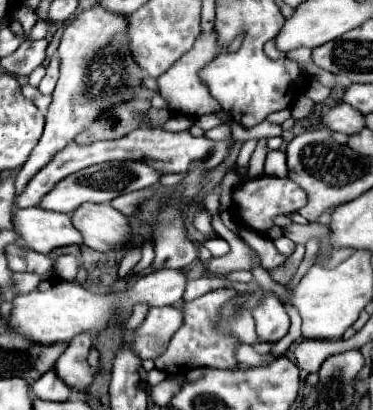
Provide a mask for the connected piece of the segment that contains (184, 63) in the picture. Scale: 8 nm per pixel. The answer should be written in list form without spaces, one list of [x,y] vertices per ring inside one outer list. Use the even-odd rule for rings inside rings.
[[[211,29],[211,31],[201,31],[201,35],[195,39],[195,45],[189,53],[185,53],[165,75],[161,75],[157,79],[159,83],[159,91],[161,91],[161,97],[169,103],[169,109],[173,113],[181,113],[181,115],[191,115],[191,117],[201,117],[201,115],[207,115],[207,113],[215,113],[215,111],[221,111],[221,105],[217,99],[213,99],[213,95],[209,93],[209,87],[205,85],[205,81],[199,79],[199,71],[209,65],[217,55],[221,53],[229,53],[229,51],[237,51],[239,45],[241,45],[241,39],[243,35],[235,37],[227,47],[221,47],[217,43],[217,31]]]

